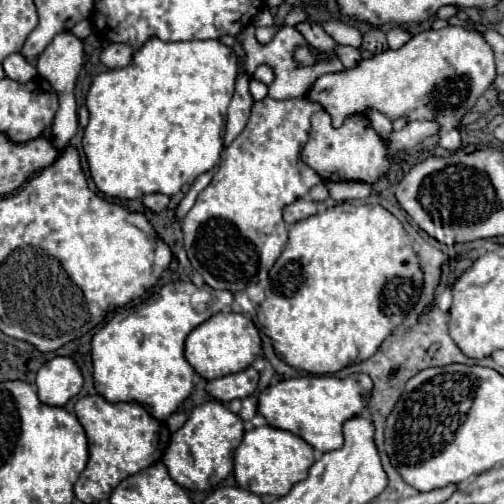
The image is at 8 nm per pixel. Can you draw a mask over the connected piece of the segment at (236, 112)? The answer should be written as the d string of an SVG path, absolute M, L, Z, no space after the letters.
M241 73L237 77L235 85L235 95L229 103L227 111L227 135L225 135L225 147L243 131L247 119L249 119L249 109L253 107L253 99L249 95L249 77Z

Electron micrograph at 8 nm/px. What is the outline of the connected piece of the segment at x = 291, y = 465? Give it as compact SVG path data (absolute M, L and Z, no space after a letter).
M271 425L255 427L245 433L241 445L235 451L235 479L239 487L255 495L273 495L283 497L291 487L307 477L309 467L313 465L313 447L307 445L299 435L293 435Z

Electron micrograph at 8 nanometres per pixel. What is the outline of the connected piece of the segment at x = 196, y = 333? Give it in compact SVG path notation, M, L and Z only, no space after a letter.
M217 313L193 329L185 341L185 359L205 379L217 379L247 369L255 357L261 355L259 329L247 315L239 313Z

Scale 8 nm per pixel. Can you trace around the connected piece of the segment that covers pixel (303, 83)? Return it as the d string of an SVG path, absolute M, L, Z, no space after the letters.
M247 25L247 27L237 35L237 41L243 45L243 49L245 49L245 53L247 53L247 55L245 55L245 73L247 73L247 75L253 75L255 67L261 65L261 63L267 63L267 65L273 67L275 81L269 85L269 95L271 95L273 99L301 97L301 95L305 95L305 93L311 89L311 85L313 85L319 77L323 77L323 75L327 75L327 73L345 71L343 63L341 63L337 57L331 59L331 61L319 61L319 63L315 63L315 65L311 65L311 67L301 67L301 65L297 65L295 59L293 59L293 51L295 51L299 45L305 45L307 41L303 39L303 35L301 35L295 27L283 27L283 29L275 35L275 39L273 39L269 45L259 45L257 39L255 39L255 27L253 27L253 25Z

